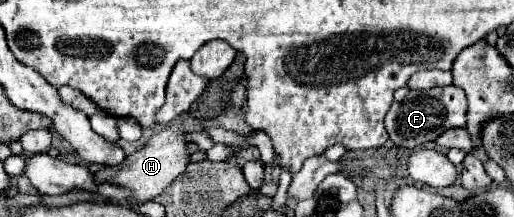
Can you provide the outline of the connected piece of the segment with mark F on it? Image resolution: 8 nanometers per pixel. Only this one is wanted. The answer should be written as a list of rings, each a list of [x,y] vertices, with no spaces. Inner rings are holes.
[[[457,86],[411,90],[405,100],[391,104],[391,108],[385,116],[385,128],[387,128],[389,138],[397,146],[415,150],[417,146],[421,146],[425,142],[433,142],[437,136],[441,136],[441,132],[445,132],[449,128],[463,128],[465,114],[467,114],[467,98],[465,98],[465,92]]]

